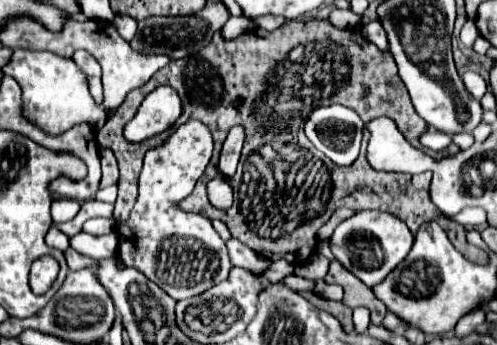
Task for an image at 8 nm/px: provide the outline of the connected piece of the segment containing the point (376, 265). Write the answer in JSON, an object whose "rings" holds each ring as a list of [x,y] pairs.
{"rings":[[[364,209],[344,219],[330,237],[330,251],[336,261],[342,263],[352,275],[356,275],[368,287],[380,283],[410,251],[412,233],[402,219],[378,209]]]}

